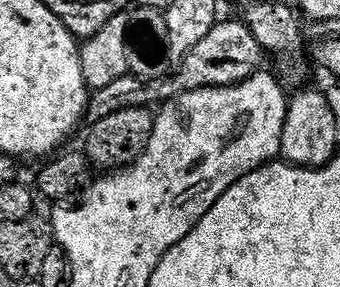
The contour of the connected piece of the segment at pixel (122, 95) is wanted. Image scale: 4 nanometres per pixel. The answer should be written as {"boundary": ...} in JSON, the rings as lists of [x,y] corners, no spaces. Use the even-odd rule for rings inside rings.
{"boundary":[[[243,20],[224,21],[217,23],[206,39],[194,46],[194,51],[186,55],[177,64],[175,70],[162,79],[144,81],[141,77],[131,75],[110,83],[110,87],[102,87],[91,94],[86,114],[89,122],[95,123],[106,119],[106,115],[114,115],[127,109],[147,109],[160,107],[169,101],[174,101],[183,93],[199,89],[225,89],[231,85],[240,85],[249,81],[255,73],[265,68],[266,54],[264,48],[254,39],[254,35]]]}

